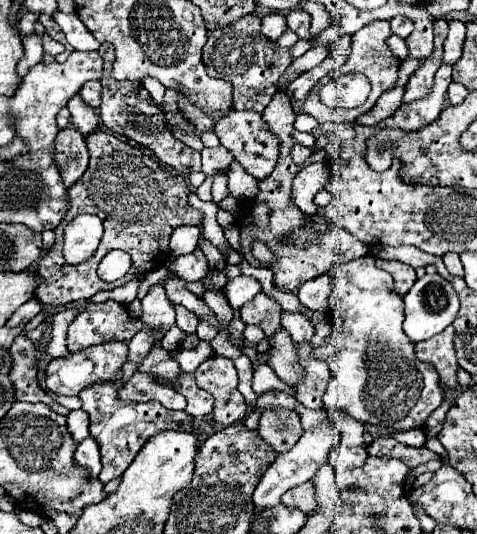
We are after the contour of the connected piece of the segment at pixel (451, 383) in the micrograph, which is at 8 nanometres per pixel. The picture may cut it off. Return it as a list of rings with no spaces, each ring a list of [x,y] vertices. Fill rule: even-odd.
[[[448,326],[444,332],[436,334],[434,338],[416,344],[418,360],[436,366],[436,372],[440,376],[440,384],[448,390],[458,388],[458,376],[456,376],[458,362],[456,362],[452,338],[454,338],[454,328]]]

